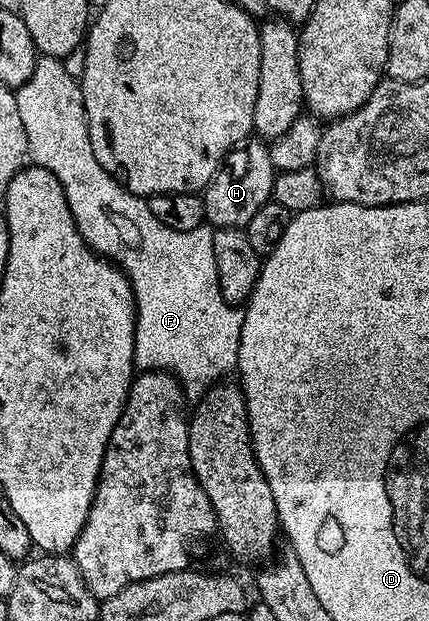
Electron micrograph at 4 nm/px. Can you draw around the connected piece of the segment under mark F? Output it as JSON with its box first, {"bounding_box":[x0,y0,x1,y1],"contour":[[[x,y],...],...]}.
{"bounding_box":[17,58,242,397],"contour":[[[39,58],[38,63],[34,67],[32,77],[28,77],[28,81],[23,87],[17,88],[18,108],[20,109],[20,121],[24,121],[24,133],[26,134],[26,149],[29,158],[32,160],[33,166],[48,169],[48,173],[52,173],[52,177],[56,177],[56,181],[60,181],[60,185],[64,189],[64,197],[68,201],[68,209],[72,209],[72,217],[76,221],[78,231],[84,237],[84,241],[92,251],[97,251],[103,259],[111,260],[115,267],[126,276],[130,282],[130,288],[134,290],[134,365],[135,368],[142,371],[165,371],[174,376],[178,380],[183,392],[187,396],[200,397],[208,387],[214,386],[215,383],[225,380],[226,375],[235,370],[238,366],[238,342],[240,341],[240,329],[242,328],[242,311],[237,306],[228,301],[224,301],[224,297],[220,293],[220,285],[218,284],[218,274],[216,273],[216,257],[212,249],[212,241],[214,240],[214,231],[209,226],[203,225],[196,229],[188,229],[181,231],[180,229],[168,229],[168,225],[164,225],[164,221],[156,221],[156,217],[152,214],[149,202],[141,195],[133,195],[133,193],[123,187],[118,180],[114,179],[106,170],[104,165],[100,165],[100,161],[96,161],[96,153],[92,153],[92,141],[88,137],[88,125],[86,124],[86,114],[84,113],[84,101],[82,100],[82,89],[77,78],[70,76],[70,71],[66,68],[67,64],[60,59]]]}

